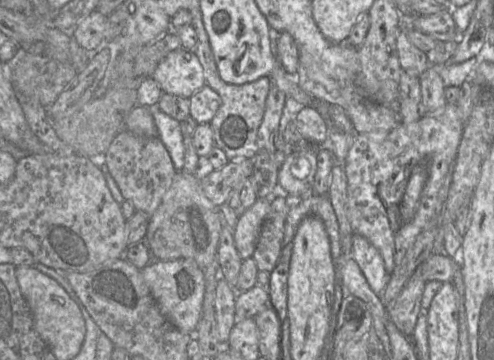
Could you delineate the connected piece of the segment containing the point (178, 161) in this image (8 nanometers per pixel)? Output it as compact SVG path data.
M157 104L149 106L157 126L158 136L167 149L176 171L184 166L184 136L180 121L160 110Z

